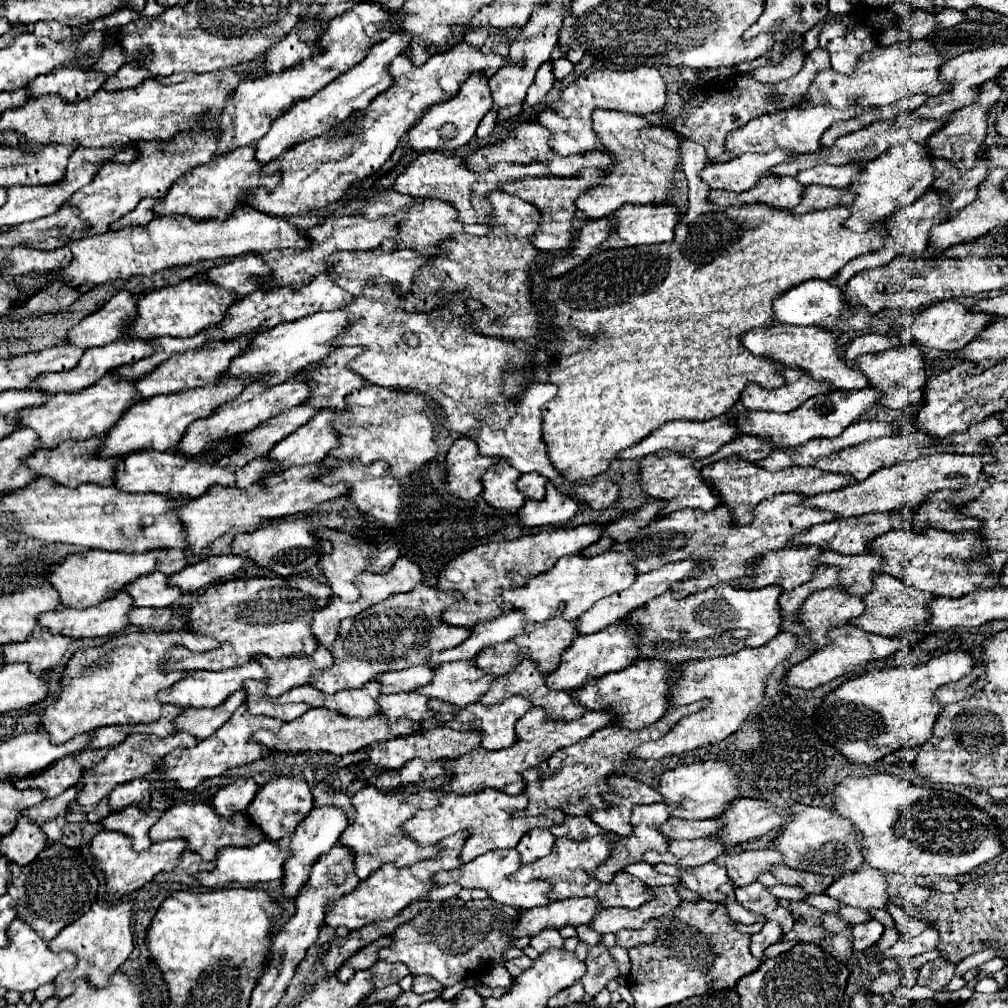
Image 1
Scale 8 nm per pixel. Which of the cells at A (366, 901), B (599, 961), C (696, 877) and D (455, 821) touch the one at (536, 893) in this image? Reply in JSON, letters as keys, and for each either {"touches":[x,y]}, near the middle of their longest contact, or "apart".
{"A":{"touches":[443,869]},"B":"apart","C":"apart","D":{"touches":[488,851]}}

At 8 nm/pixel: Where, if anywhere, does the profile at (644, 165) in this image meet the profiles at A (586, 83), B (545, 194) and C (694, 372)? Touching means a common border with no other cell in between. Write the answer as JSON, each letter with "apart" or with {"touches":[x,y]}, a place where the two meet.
{"A":{"touches":[610,110]},"B":{"touches":[587,190]},"C":{"touches":[681,147]}}

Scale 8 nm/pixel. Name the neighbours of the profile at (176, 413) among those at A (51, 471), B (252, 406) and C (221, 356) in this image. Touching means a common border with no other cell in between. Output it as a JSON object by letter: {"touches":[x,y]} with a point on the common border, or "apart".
{"A":{"touches":[103,456]},"B":{"touches":[209,415]},"C":{"touches":[182,391]}}

